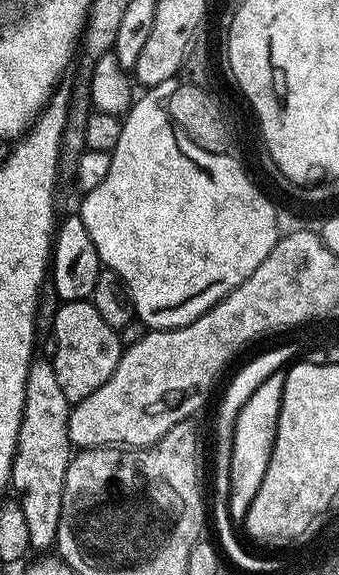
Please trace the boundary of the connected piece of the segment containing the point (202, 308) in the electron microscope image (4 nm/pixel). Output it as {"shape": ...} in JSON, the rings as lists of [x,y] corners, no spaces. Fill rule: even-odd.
{"shape":[[[173,78],[164,84],[149,87],[143,93],[146,95],[139,102],[137,99],[126,111],[122,118],[120,141],[110,154],[108,176],[104,184],[85,191],[83,198],[86,199],[83,200],[82,210],[80,210],[84,228],[88,228],[88,236],[92,236],[92,244],[96,244],[96,252],[100,256],[103,267],[116,272],[116,276],[120,276],[120,280],[132,296],[136,318],[149,326],[150,330],[175,330],[192,324],[201,314],[212,309],[224,296],[228,296],[237,286],[244,284],[244,280],[248,280],[248,276],[252,276],[252,272],[256,272],[256,268],[260,268],[260,264],[268,260],[268,254],[272,252],[280,237],[278,214],[274,211],[273,204],[258,191],[257,184],[246,175],[248,170],[245,165],[234,166],[230,158],[214,158],[214,154],[202,154],[202,150],[198,150],[198,146],[190,146],[190,142],[186,142],[186,138],[178,134],[178,130],[170,130],[170,118],[166,118],[166,110],[162,110],[162,106],[166,106],[166,94],[174,90],[178,81],[178,78]]]}

